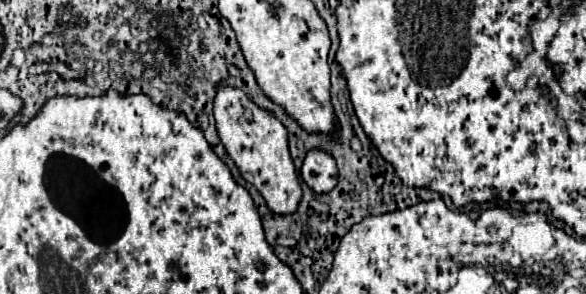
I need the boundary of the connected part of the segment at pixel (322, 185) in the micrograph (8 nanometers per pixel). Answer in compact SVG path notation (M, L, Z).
M311 150L301 166L301 178L317 194L331 192L337 186L335 160L321 150Z

